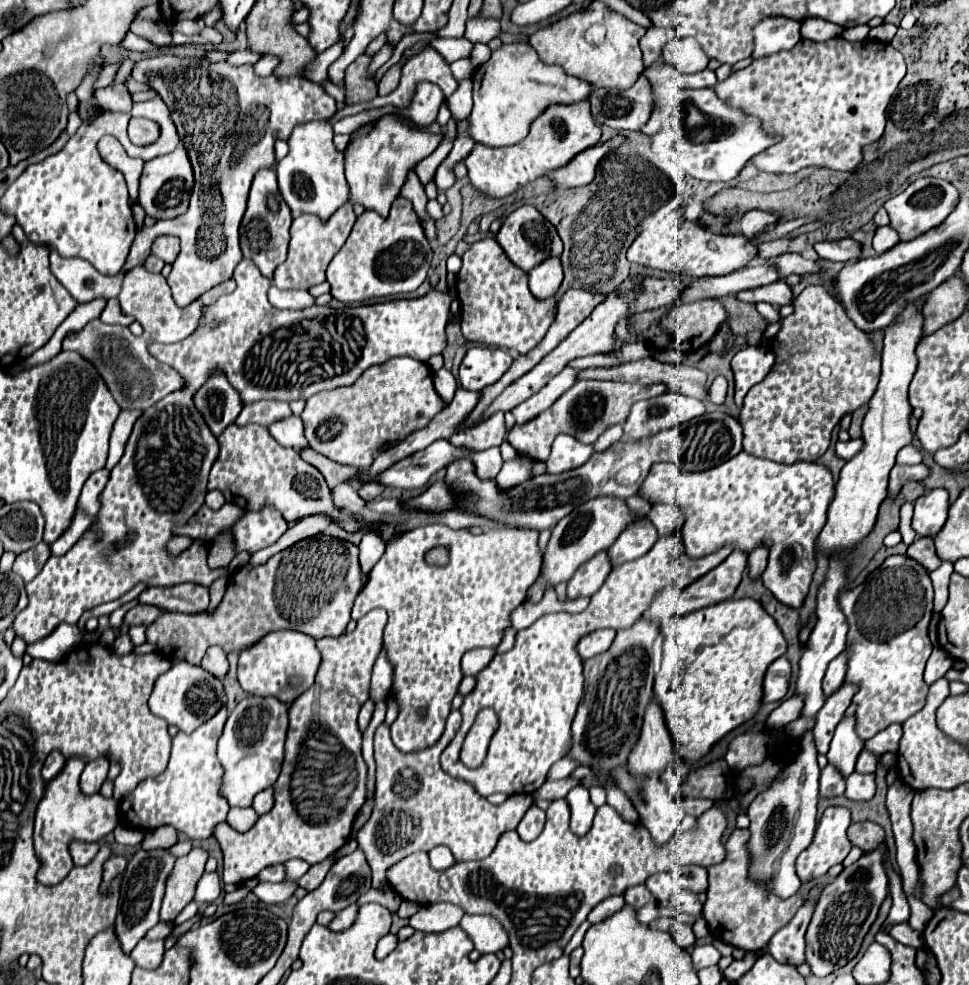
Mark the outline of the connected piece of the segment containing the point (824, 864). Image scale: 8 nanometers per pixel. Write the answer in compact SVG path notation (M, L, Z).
M827 807L817 823L815 837L811 845L797 859L797 875L801 883L819 879L829 871L829 867L843 863L851 851L851 841L847 837L847 827L851 823L851 811L847 807Z

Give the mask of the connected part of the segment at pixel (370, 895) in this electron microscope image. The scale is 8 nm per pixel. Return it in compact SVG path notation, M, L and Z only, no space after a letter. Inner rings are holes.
M371 888L367 893L358 898L357 904L362 906L370 902L379 903L387 907L392 913L396 913L400 906L400 896L391 890L384 893Z

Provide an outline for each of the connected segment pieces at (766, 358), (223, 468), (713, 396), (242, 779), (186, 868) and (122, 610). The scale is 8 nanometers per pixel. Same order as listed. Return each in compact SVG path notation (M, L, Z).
M769 345L745 347L733 355L731 369L735 375L735 405L741 409L747 391L765 379L775 357Z
M233 423L219 435L219 447L219 457L209 475L209 489L219 489L227 503L235 503L247 511L259 511L259 507L271 505L287 521L297 521L315 513L329 513L333 521L347 531L359 529L359 523L351 521L333 505L329 487L319 469L303 461L299 451L279 445L267 429L257 425L235 427Z
M715 377L715 381L711 383L707 395L713 403L721 405L725 401L725 395L727 395L727 379L725 377Z
M247 697L231 711L217 747L217 757L225 769L223 795L231 807L249 807L259 791L277 781L283 761L285 733L287 705L275 697Z
M191 849L187 855L177 857L175 867L167 879L163 905L161 905L161 921L173 921L181 909L193 901L195 885L203 875L203 867L207 861L205 849Z
M136 598L133 601L128 602L128 603L122 605L117 610L113 611L113 613L111 613L111 615L109 615L109 619L111 619L111 627L113 627L113 629L115 629L115 631L117 631L117 629L119 629L119 627L121 627L123 624L123 619L124 619L125 613L127 613L127 611L129 609L133 608L134 606L136 606L138 604L139 604L139 601Z

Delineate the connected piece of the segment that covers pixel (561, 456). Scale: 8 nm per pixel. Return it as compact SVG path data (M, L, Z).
M557 435L551 455L545 461L547 473L563 473L581 467L593 455L593 443L579 443L571 435Z

